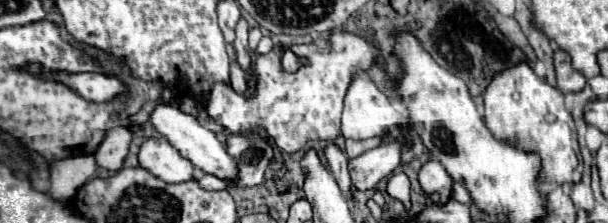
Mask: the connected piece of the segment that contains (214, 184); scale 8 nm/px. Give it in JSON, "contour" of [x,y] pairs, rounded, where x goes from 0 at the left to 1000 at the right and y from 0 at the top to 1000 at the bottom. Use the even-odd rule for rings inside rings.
{"contour":[[[337,780],[331,807],[324,807],[327,825],[331,825],[331,843],[337,843],[337,852],[370,852],[373,834],[380,834],[377,816],[370,816],[370,807],[363,807],[363,798],[354,798],[354,789],[347,789],[347,780]]]}

